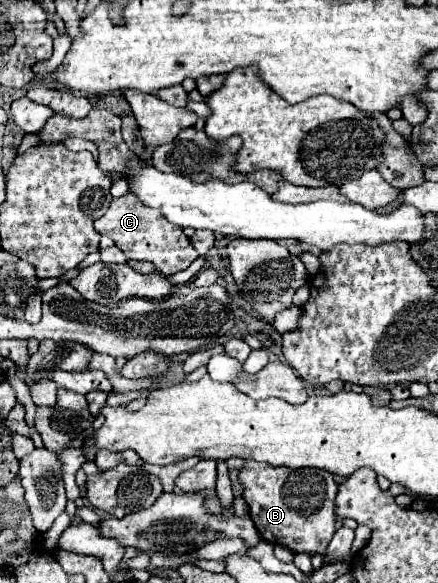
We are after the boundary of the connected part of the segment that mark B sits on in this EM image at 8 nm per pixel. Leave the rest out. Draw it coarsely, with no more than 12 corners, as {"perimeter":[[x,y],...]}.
{"perimeter":[[246,460],[238,480],[262,540],[326,556],[330,472]]}

